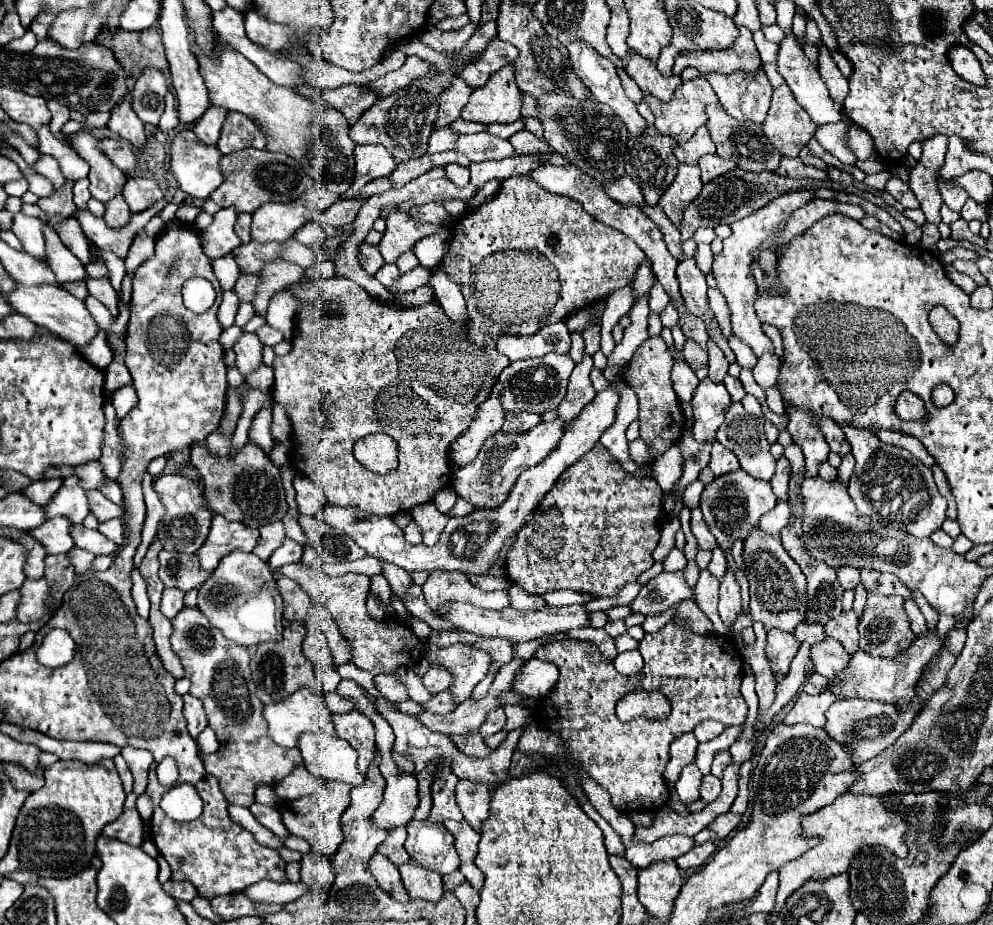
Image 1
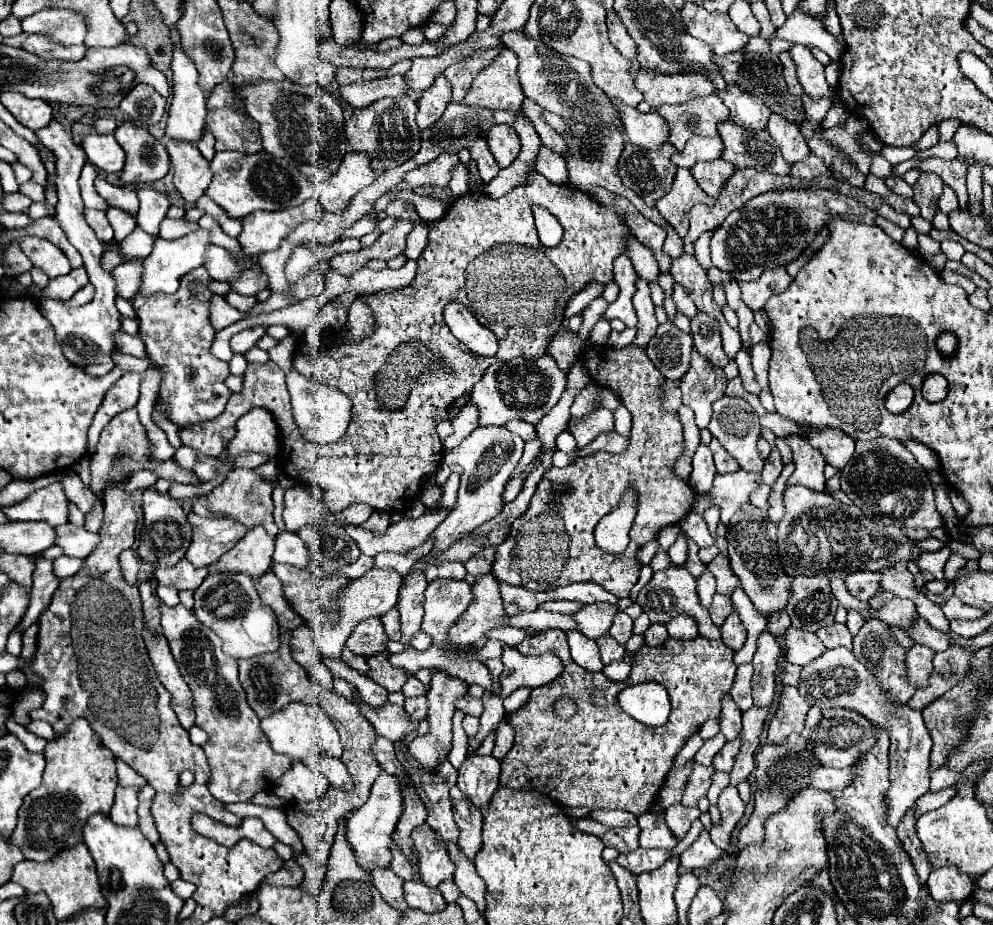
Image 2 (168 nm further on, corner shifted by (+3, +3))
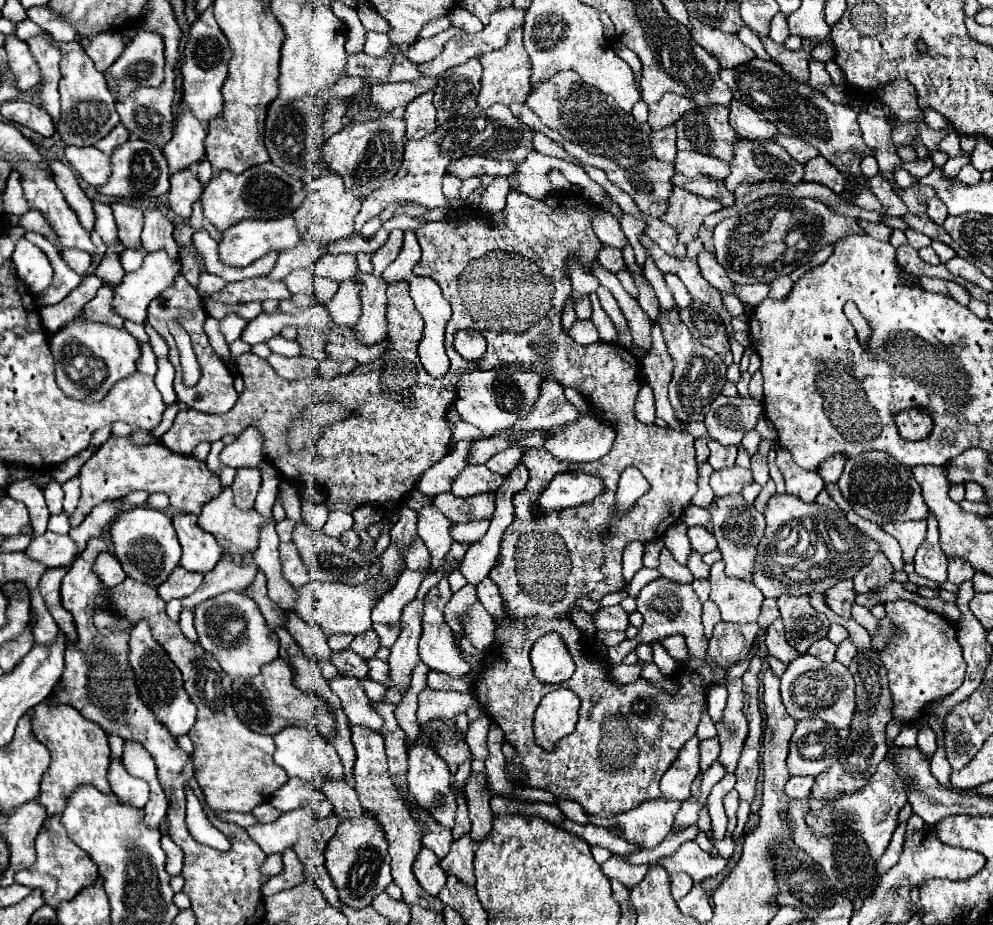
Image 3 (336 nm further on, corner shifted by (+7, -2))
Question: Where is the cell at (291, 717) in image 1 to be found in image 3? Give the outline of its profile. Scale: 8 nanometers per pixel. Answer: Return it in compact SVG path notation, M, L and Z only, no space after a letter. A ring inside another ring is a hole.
M289 726L283 732L273 736L275 740L275 764L281 766L289 778L303 778L309 784L313 784L317 790L323 788L323 782L327 780L343 780L343 768L341 760L331 744L325 742L323 736L319 736L313 730L301 728L301 726Z

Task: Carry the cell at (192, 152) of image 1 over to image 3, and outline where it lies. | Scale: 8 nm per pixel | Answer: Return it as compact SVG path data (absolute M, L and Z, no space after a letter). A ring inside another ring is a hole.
M187 168L185 172L177 172L171 176L171 190L167 194L171 210L187 220L191 216L191 204L201 196L203 186L197 180L197 174Z

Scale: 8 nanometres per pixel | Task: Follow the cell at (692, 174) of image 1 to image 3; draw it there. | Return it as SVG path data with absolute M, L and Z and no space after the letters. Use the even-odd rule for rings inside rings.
M675 188L673 196L669 198L669 212L661 220L671 224L679 232L679 240L687 244L691 240L697 240L703 218L707 214L719 212L721 208L723 206L717 200L709 200L709 198L685 192L683 188Z

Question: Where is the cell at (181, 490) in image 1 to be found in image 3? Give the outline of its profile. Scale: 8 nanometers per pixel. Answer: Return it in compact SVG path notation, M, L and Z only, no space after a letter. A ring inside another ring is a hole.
M137 506L131 512L129 510L121 512L113 522L109 534L111 534L113 554L119 558L125 574L137 582L159 586L179 564L181 546L179 546L175 528L171 520L159 510Z

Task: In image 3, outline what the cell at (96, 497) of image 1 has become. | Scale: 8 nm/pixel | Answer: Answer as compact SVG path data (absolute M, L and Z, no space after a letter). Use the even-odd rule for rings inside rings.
M71 478L69 482L63 484L63 490L65 490L65 500L63 500L65 512L67 514L73 514L77 502L79 502L79 480L77 478Z

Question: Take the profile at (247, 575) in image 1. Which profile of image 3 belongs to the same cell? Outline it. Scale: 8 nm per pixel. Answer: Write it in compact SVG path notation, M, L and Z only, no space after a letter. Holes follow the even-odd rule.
M225 592L213 600L201 602L201 608L195 612L195 628L203 650L213 654L231 680L257 676L263 664L279 656L277 634L267 628L257 604L245 592Z

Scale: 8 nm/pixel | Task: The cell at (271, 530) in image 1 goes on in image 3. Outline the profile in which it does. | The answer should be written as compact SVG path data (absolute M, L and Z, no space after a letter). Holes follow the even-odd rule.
M251 554L245 556L243 566L231 564L229 558L223 558L211 572L205 574L201 588L181 600L181 606L193 612L203 600L209 600L229 590L244 591L253 582L257 572L257 564Z

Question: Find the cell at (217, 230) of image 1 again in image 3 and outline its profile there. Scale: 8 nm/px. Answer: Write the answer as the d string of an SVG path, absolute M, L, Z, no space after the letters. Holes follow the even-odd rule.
M149 252L143 258L143 264L139 270L135 272L127 272L123 282L115 288L113 292L113 310L123 318L123 320L131 320L135 324L143 324L147 318L147 306L153 298L157 298L165 288L169 288L175 280L175 276L179 274L179 262L169 260L167 252Z

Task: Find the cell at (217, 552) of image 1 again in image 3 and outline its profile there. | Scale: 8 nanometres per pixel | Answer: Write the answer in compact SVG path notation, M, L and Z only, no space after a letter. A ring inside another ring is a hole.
M177 514L171 518L171 522L183 548L179 566L189 572L209 572L221 558L221 548L217 548L217 540L197 526L195 514Z

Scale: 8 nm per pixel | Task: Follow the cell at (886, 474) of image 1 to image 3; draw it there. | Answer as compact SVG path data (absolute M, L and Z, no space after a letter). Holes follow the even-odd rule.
M865 452L861 456L849 458L839 478L839 488L853 510L875 524L925 520L929 514L929 508L921 498L921 488L913 480L911 468L897 464L897 460L885 452Z

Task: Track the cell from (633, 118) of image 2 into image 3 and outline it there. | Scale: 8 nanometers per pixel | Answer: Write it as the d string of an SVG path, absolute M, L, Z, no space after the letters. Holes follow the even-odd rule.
M675 126L673 128L661 128L657 132L651 132L651 146L653 146L653 154L663 160L663 162L675 162L677 156L677 132Z

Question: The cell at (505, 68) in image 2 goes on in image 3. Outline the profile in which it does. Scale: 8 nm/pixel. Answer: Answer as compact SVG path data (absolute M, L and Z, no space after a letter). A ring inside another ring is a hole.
M513 28L513 32L509 32L507 44L499 50L493 50L493 52L481 56L479 62L483 66L481 92L477 98L477 104L481 108L489 108L497 102L507 104L507 106L513 102L523 104L527 100L527 96L531 94L531 60L523 46L523 28Z

